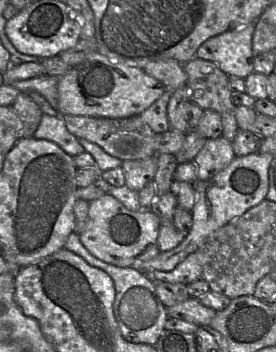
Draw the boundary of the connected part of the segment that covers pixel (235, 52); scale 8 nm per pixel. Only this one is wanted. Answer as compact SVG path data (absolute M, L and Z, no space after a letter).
M254 22L214 36L197 50L196 57L212 61L229 76L245 79L254 72Z

